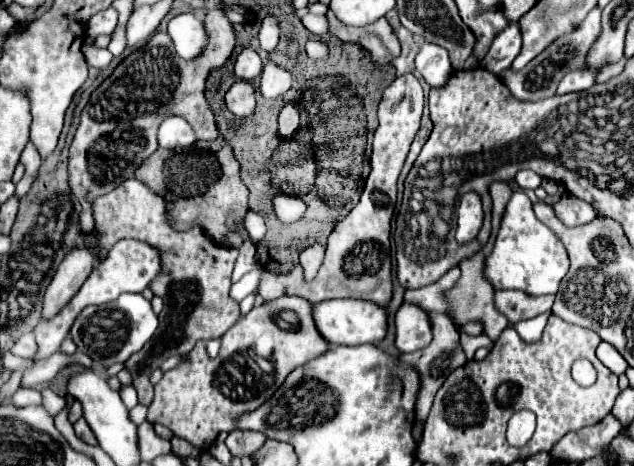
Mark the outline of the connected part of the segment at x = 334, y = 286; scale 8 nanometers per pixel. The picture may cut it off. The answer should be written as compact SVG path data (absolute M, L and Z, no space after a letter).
M402 75L392 81L382 93L378 107L378 129L374 133L370 165L372 171L366 179L364 191L358 205L334 227L328 237L326 257L318 269L312 283L304 283L302 267L296 265L286 275L276 275L266 271L258 295L264 299L276 299L282 295L304 297L310 303L320 303L326 299L368 299L378 305L388 305L392 299L392 259L390 259L390 221L394 216L397 201L397 181L406 155L410 151L412 139L418 133L422 117L422 85L414 75Z

